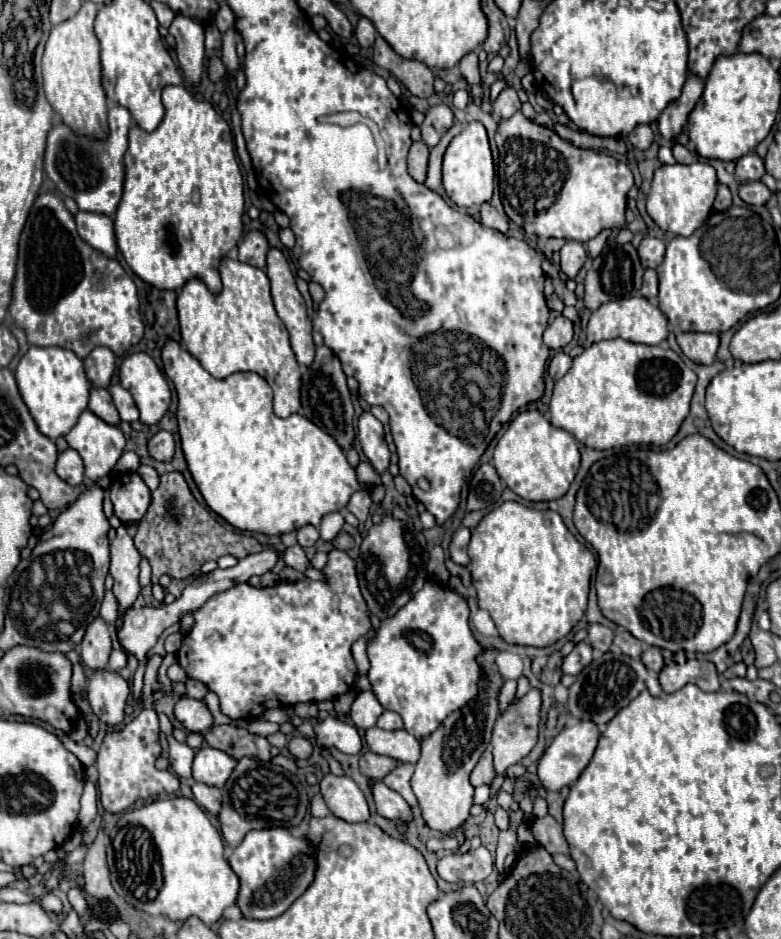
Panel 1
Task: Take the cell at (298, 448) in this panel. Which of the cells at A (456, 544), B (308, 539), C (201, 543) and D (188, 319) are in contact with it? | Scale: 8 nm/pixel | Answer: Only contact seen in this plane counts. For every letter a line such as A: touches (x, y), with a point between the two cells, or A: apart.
A: apart
B: touches (306, 524)
C: touches (206, 506)
D: touches (237, 372)

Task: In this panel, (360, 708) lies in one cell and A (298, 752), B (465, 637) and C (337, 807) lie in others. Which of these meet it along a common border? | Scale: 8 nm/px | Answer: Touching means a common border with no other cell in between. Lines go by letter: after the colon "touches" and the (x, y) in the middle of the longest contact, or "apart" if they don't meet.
A: apart
B: touches (377, 700)
C: apart

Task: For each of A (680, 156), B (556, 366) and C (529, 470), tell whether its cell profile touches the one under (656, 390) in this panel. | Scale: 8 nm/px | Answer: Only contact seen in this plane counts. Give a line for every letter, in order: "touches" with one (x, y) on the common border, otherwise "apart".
A: apart
B: touches (566, 371)
C: touches (563, 428)

